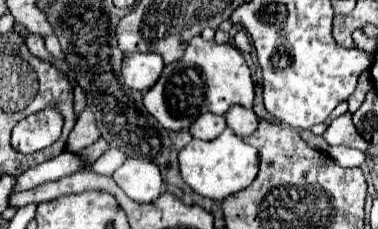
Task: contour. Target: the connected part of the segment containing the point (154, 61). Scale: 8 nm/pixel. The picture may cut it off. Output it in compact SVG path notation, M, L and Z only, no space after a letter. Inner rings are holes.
M131 52L123 56L123 78L129 88L147 92L163 70L163 58L157 52Z

